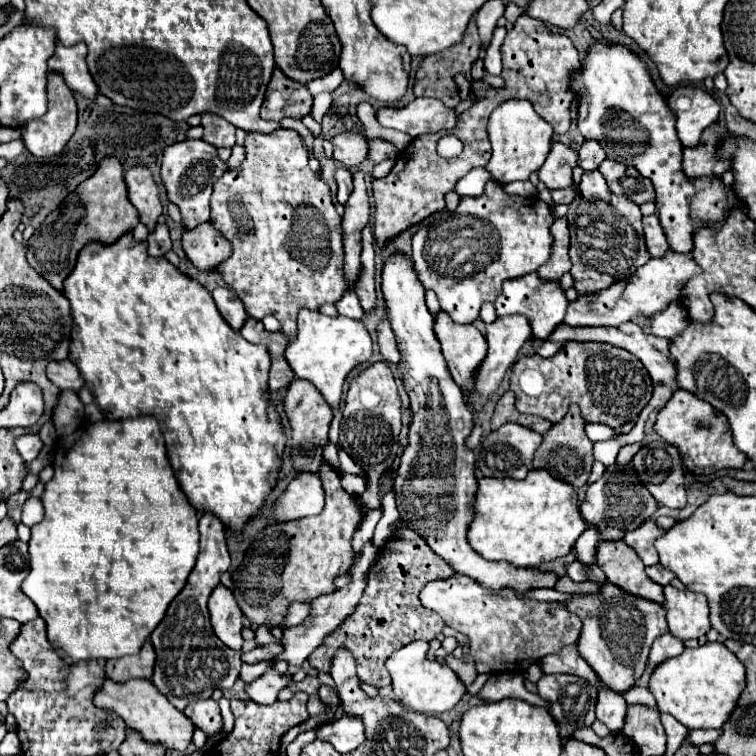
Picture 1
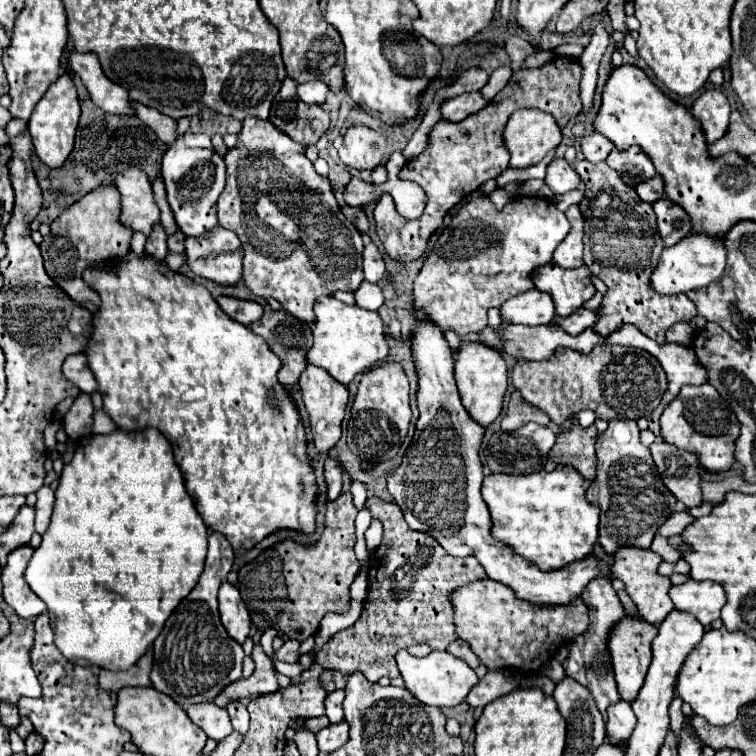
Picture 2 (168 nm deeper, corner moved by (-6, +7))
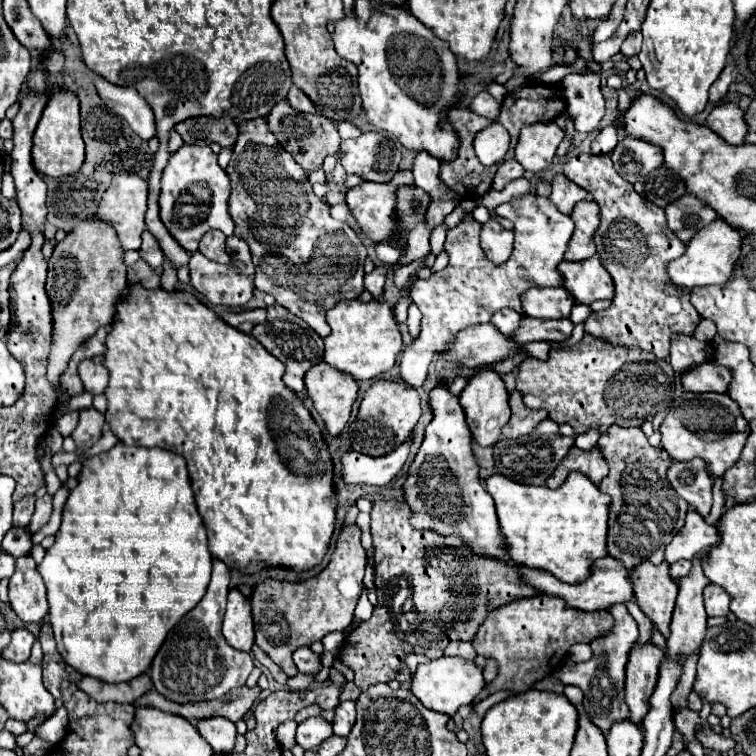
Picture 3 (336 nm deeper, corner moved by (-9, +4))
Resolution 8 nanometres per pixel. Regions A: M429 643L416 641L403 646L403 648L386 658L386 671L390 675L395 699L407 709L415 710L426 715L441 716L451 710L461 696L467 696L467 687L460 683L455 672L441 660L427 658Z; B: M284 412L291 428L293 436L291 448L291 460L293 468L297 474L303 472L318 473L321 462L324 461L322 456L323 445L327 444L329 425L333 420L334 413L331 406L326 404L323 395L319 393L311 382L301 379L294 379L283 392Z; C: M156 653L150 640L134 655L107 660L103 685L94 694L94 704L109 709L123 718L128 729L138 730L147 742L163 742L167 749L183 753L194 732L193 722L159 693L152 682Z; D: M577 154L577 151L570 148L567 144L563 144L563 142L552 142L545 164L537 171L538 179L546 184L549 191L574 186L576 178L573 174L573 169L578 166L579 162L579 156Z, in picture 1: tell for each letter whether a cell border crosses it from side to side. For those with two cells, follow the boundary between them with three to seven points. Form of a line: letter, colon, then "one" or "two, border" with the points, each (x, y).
A: one
B: one
C: two, border (106, 677), (110, 677), (115, 681), (125, 681), (133, 677), (151, 679)
D: one

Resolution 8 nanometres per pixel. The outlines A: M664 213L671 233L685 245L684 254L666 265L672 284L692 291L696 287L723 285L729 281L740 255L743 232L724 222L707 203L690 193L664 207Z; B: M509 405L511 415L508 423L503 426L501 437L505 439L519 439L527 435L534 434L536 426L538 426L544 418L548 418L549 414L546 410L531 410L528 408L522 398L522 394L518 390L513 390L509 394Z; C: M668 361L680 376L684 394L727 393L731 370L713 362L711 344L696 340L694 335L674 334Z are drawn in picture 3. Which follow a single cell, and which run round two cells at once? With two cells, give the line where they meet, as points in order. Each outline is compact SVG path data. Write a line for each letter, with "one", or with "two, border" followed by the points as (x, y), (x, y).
A: two, border (719, 217), (700, 229), (684, 244)
B: one
C: two, border (711, 360), (696, 364), (692, 368), (678, 374)

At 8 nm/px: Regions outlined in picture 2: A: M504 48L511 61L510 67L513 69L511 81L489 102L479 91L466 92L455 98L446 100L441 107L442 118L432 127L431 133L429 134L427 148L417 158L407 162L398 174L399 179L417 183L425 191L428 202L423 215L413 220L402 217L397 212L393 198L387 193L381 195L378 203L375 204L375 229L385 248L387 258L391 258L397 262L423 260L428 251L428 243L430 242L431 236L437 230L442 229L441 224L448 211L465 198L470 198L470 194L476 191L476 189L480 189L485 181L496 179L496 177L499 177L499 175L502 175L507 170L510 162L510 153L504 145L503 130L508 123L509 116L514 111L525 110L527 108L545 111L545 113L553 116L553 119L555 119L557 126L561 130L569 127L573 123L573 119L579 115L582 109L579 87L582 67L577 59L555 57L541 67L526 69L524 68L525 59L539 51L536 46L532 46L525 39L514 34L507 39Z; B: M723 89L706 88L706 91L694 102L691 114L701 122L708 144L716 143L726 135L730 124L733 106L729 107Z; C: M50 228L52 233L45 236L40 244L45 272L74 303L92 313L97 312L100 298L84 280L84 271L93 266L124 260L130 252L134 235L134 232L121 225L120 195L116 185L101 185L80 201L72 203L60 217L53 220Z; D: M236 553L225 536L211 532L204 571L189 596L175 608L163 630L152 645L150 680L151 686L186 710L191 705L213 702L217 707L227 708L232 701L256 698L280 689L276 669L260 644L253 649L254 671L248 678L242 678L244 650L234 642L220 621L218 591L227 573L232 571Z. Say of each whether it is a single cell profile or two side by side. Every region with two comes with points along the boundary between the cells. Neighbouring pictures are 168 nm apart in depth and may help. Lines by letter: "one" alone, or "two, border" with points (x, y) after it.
A: two, border (488, 102), (485, 106), (461, 120), (453, 121), (441, 118)
B: one
C: one
D: two, border (242, 678), (231, 682), (212, 701)

